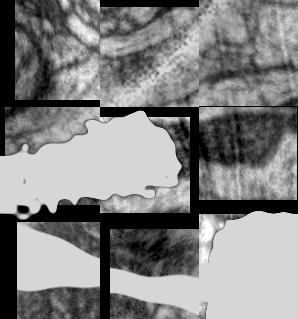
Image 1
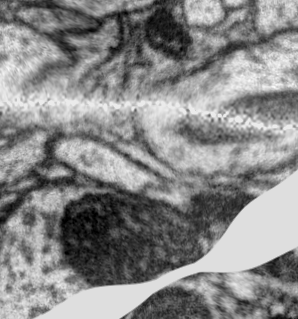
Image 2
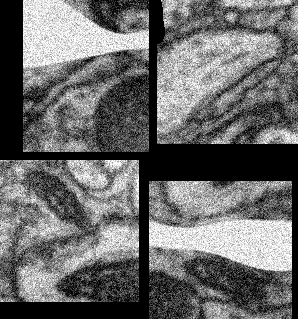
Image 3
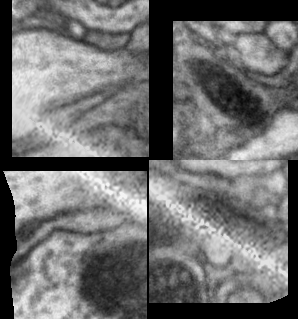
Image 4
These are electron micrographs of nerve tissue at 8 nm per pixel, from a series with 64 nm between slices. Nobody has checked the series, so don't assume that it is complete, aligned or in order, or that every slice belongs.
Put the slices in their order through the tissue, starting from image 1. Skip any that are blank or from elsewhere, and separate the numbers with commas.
1, 2, 3, 4

